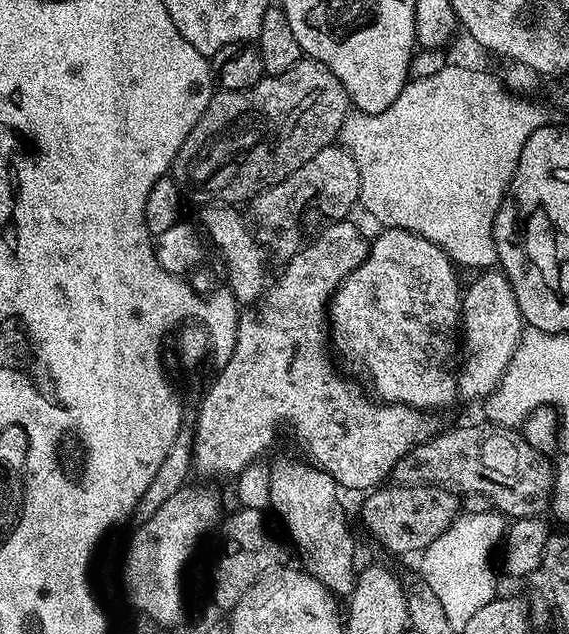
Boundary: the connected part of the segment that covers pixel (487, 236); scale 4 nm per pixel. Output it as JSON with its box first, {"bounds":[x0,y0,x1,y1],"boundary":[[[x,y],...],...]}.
{"bounds":[339,65,548,269],"boundary":[[[448,65],[433,77],[408,81],[397,101],[381,113],[348,114],[339,139],[357,161],[357,173],[361,173],[359,203],[370,218],[384,228],[405,229],[433,241],[456,265],[491,269],[497,263],[493,225],[508,194],[517,161],[521,161],[521,149],[525,149],[525,141],[538,127],[548,123],[546,113],[537,104],[507,91],[497,76],[475,67]]]}

